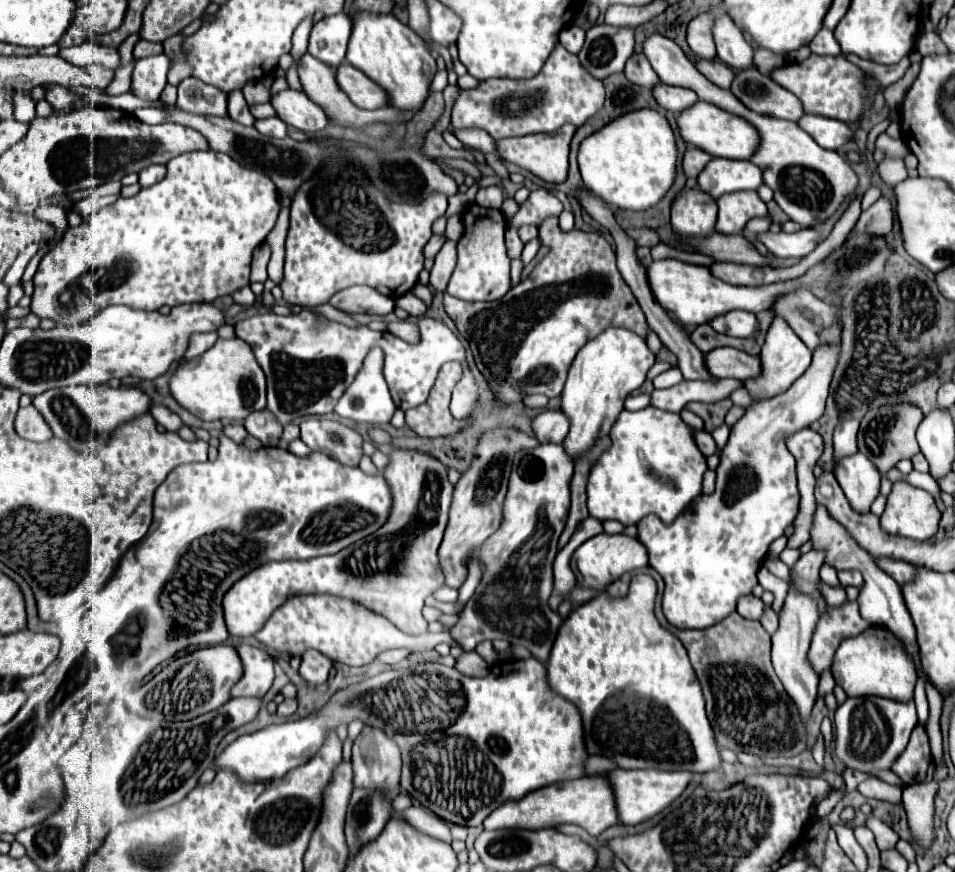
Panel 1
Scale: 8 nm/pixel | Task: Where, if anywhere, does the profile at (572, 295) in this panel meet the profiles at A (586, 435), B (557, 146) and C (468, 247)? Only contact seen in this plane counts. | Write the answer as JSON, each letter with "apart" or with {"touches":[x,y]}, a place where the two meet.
{"A":{"touches":[593,337]},"B":"apart","C":{"touches":[477,300]}}

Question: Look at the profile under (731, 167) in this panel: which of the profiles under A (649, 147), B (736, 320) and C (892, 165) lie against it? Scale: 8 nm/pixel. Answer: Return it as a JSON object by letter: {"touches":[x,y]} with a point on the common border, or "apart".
{"A":"apart","B":"apart","C":"apart"}

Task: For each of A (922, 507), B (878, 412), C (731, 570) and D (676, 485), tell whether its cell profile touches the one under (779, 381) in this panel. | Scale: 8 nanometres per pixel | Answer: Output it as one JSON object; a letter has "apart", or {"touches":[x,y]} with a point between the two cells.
{"A":"apart","B":"apart","C":{"touches":[795,381]},"D":"apart"}

